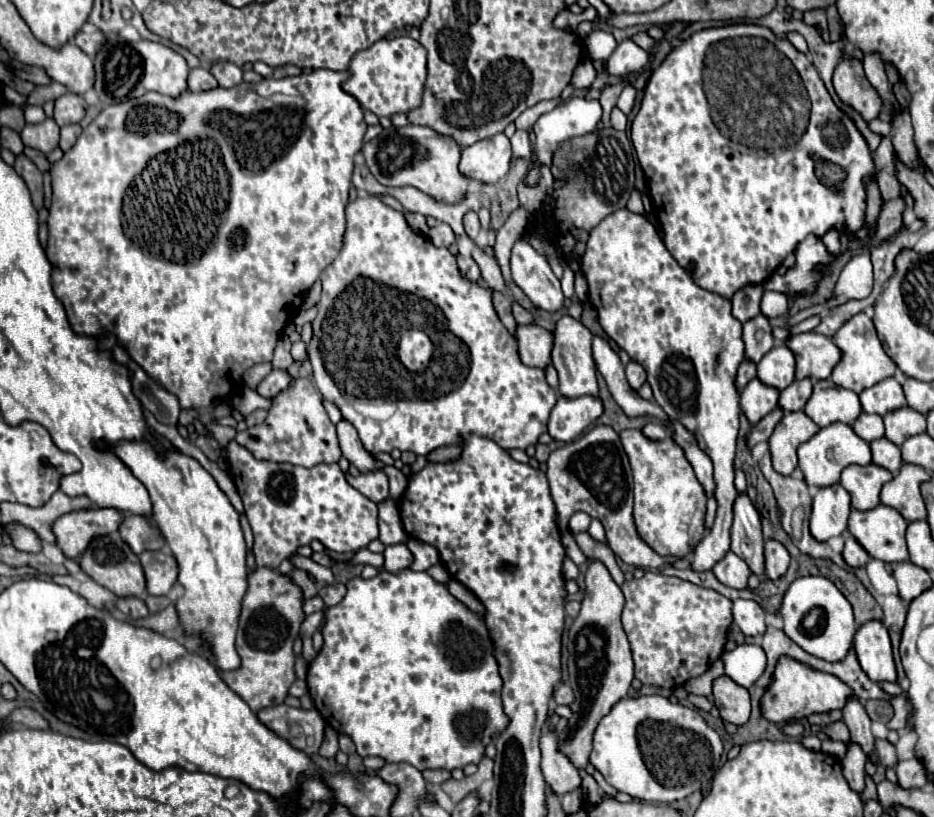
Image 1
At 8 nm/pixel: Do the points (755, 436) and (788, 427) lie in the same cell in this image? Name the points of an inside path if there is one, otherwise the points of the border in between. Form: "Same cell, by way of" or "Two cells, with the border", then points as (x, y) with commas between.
Two cells, with the border (769, 442), (770, 437), (772, 436), (774, 429), (776, 428), (776, 425), (782, 420), (782, 417), (785, 415), (785, 413)

